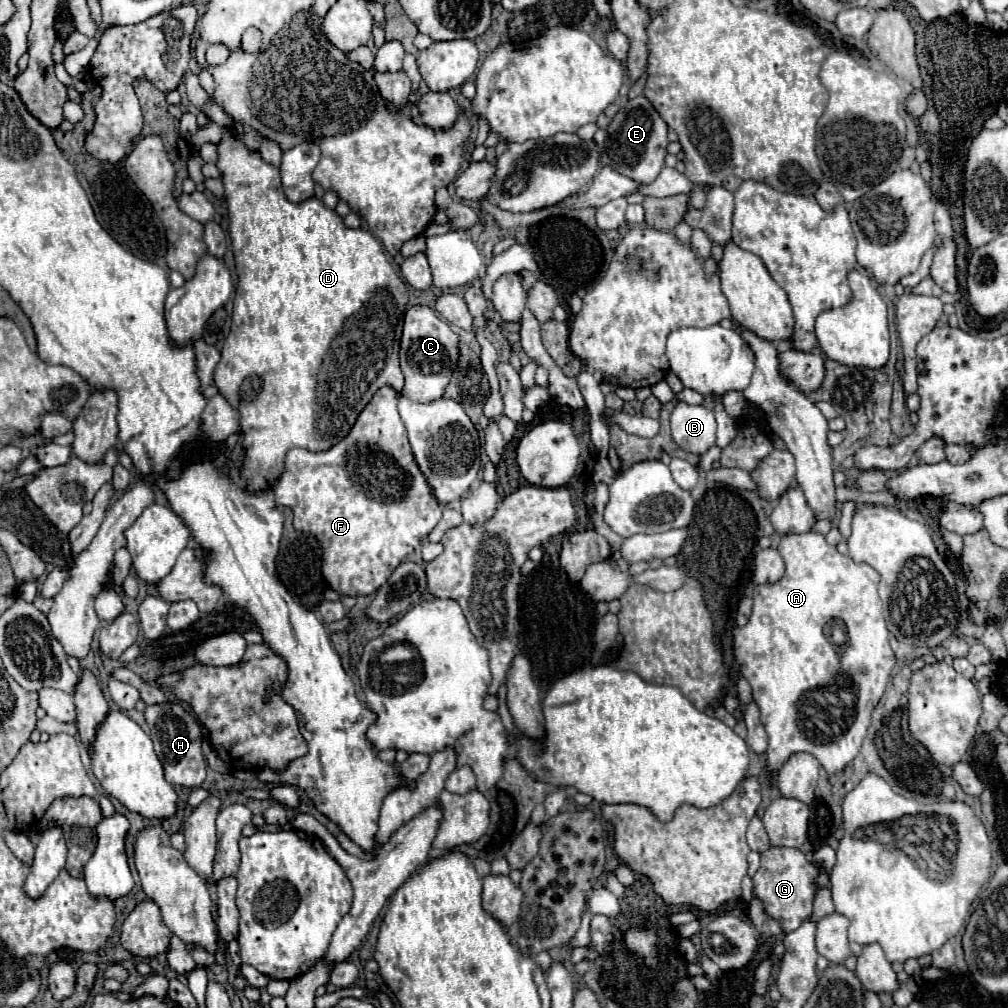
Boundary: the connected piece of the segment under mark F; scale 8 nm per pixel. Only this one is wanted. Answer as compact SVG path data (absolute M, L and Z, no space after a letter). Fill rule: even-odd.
M381 387L373 399L367 403L367 407L359 413L355 425L351 427L351 431L347 433L347 437L343 437L343 441L339 441L337 445L333 445L327 451L307 451L307 449L291 449L285 457L285 469L281 473L281 477L277 479L277 483L273 485L273 493L275 493L275 501L277 505L287 505L293 509L293 525L297 531L307 531L313 533L317 537L317 541L323 547L323 577L327 579L329 587L341 595L369 595L375 589L379 589L387 577L395 571L395 567L409 555L415 551L415 547L421 545L421 541L431 533L431 529L437 525L437 521L441 519L441 511L443 507L439 505L439 501L435 499L431 485L427 483L427 477L419 471L419 465L415 463L415 457L411 455L411 445L407 439L407 431L403 427L403 421L399 417L397 411L397 401L399 401L399 393L393 387Z

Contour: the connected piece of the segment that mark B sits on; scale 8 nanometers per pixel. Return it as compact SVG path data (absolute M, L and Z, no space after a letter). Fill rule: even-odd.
M677 403L671 413L671 433L675 443L695 455L715 445L715 415L705 405Z

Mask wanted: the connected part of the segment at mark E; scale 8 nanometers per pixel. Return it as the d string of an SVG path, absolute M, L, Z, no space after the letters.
M643 97L629 99L623 109L613 117L607 127L607 141L601 153L601 161L621 175L627 175L639 183L651 183L657 179L663 169L663 161L667 155L667 125L655 111L655 107Z

